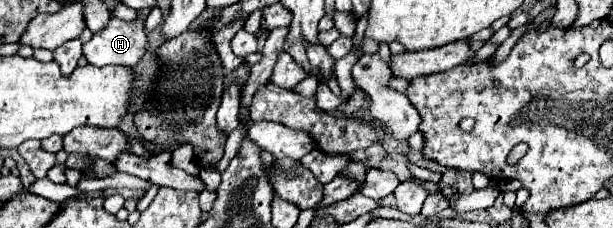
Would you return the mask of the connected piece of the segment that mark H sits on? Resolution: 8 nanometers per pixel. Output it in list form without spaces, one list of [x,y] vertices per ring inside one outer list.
[[[111,17],[107,27],[93,35],[89,43],[83,45],[83,57],[89,65],[135,65],[145,53],[145,25],[143,17],[135,21],[121,21]]]

